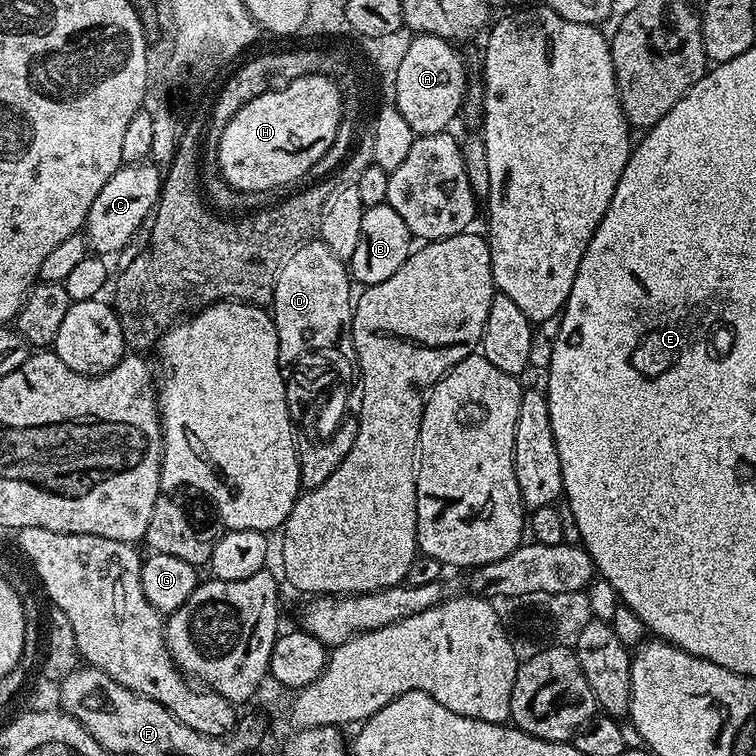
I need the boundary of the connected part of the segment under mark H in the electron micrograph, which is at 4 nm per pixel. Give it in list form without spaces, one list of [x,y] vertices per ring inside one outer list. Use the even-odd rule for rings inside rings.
[[[328,75],[298,77],[287,81],[283,86],[273,87],[260,97],[247,102],[228,121],[222,130],[221,144],[218,146],[218,172],[232,188],[240,192],[268,192],[271,188],[280,188],[283,184],[292,184],[295,180],[307,177],[314,162],[326,154],[338,134],[339,124],[345,115],[342,88]]]

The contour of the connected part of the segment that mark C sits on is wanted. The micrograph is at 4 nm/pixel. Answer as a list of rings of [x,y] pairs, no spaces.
[[[141,162],[139,164],[124,164],[122,167],[120,167],[117,172],[113,174],[113,176],[110,178],[110,182],[106,182],[106,186],[102,186],[102,190],[98,190],[98,198],[94,198],[94,206],[90,206],[90,210],[88,211],[88,219],[86,221],[86,239],[88,241],[89,249],[95,255],[101,257],[101,258],[112,258],[112,255],[115,254],[115,252],[120,252],[123,250],[124,247],[127,246],[128,243],[132,240],[132,235],[135,234],[136,231],[139,230],[140,227],[145,227],[146,221],[153,215],[156,201],[160,199],[160,186],[162,183],[162,172],[161,169],[156,169],[154,165],[152,165],[152,162]]]

